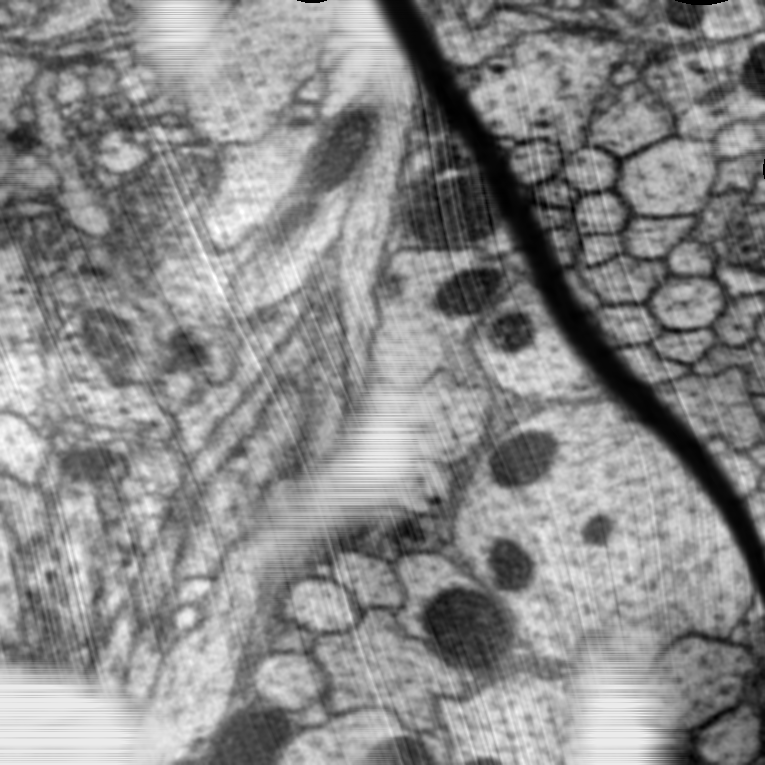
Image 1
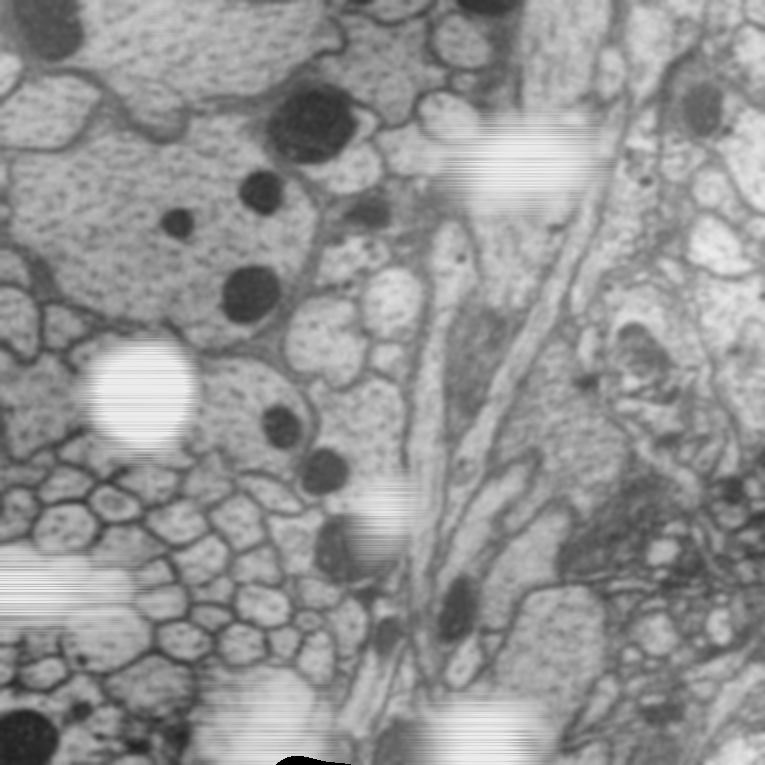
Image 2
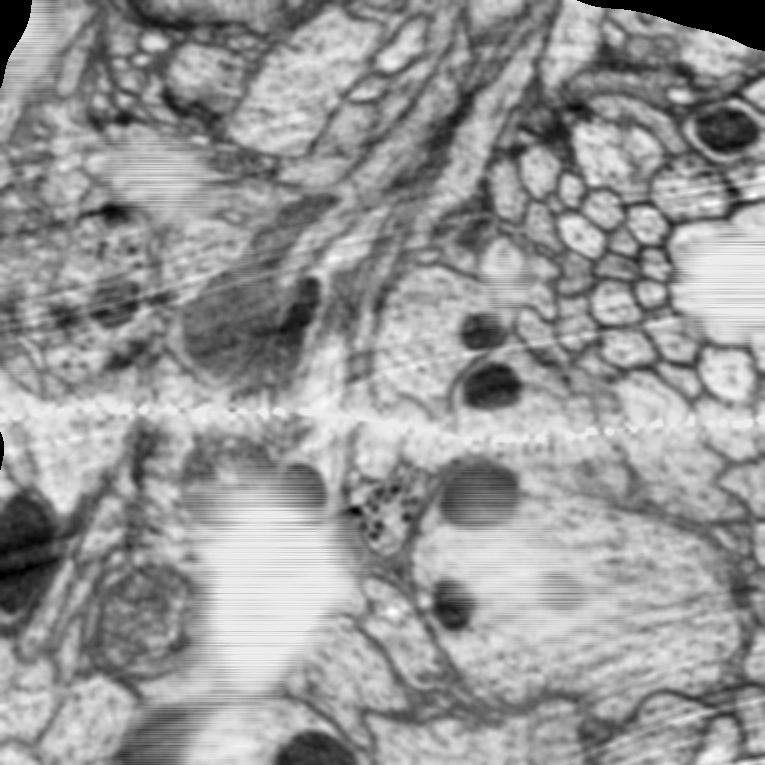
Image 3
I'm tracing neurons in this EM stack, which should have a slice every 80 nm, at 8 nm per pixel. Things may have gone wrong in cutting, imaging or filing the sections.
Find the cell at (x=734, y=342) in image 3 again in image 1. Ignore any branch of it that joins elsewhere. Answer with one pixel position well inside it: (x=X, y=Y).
(x=690, y=260)

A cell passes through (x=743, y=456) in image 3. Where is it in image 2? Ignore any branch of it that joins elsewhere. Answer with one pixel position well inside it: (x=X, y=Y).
(x=100, y=458)

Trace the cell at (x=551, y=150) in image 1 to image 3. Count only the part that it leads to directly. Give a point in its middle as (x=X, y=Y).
(x=607, y=210)

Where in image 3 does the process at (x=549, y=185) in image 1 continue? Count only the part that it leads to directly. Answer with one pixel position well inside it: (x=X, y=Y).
(x=622, y=243)

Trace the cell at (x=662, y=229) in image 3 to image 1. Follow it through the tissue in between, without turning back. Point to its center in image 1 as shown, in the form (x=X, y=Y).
(x=592, y=170)

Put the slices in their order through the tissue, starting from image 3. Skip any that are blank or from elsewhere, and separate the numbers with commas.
3, 2, 1

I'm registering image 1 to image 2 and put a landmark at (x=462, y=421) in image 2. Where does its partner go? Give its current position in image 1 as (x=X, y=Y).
(x=324, y=345)

